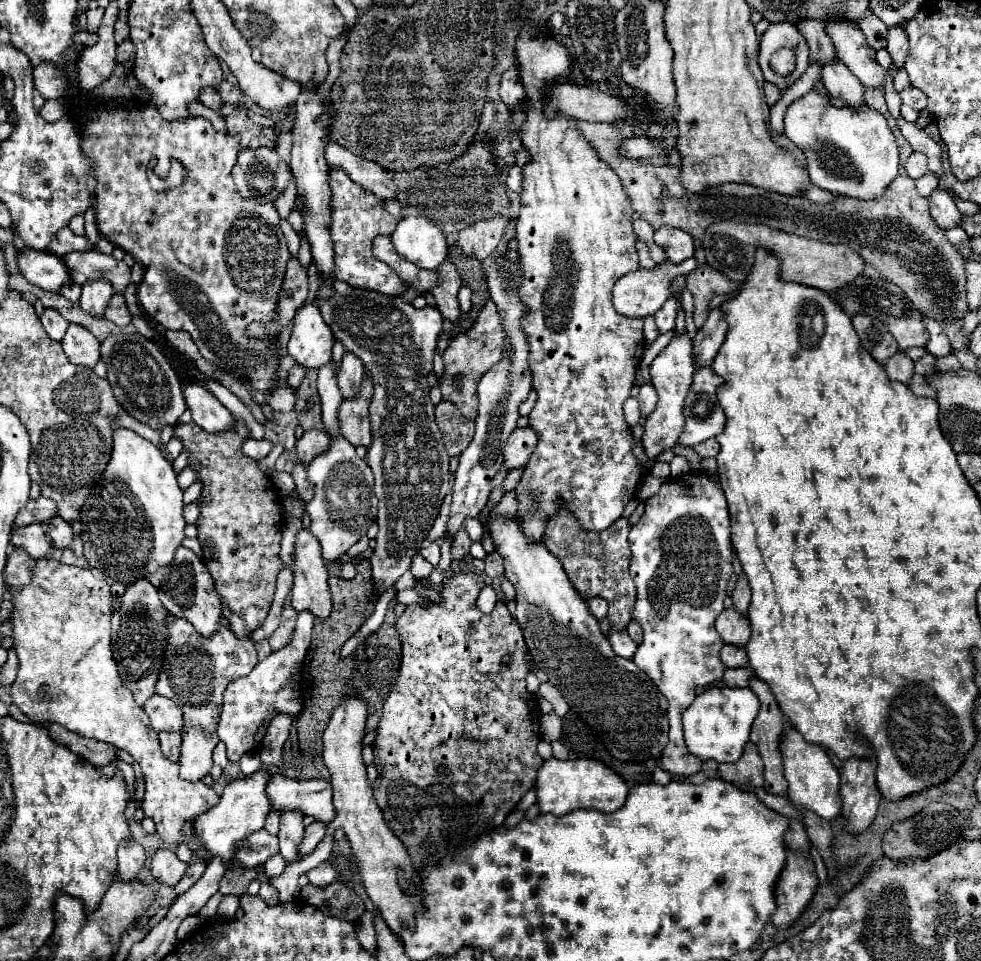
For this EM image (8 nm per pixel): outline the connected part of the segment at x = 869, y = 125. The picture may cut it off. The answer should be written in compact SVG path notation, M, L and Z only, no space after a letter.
M809 92L789 104L785 136L807 156L809 178L815 186L853 198L875 198L899 172L899 150L883 114L871 108L835 108L827 98Z

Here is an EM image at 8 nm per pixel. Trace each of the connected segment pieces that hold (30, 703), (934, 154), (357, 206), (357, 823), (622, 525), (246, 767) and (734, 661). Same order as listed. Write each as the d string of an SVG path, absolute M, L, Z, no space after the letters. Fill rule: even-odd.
M39 560L31 574L31 582L21 588L7 586L9 602L11 602L11 638L13 648L19 658L19 672L15 682L11 684L11 700L19 710L33 722L39 724L61 724L63 728L81 734L85 738L95 738L103 742L111 742L113 746L127 750L135 762L141 766L145 778L145 798L143 798L143 814L153 818L157 824L157 834L165 844L187 844L191 850L199 854L201 860L209 860L199 838L185 840L181 834L181 824L189 818L197 818L199 814L213 808L219 798L213 788L203 782L185 782L179 778L179 766L167 760L161 754L157 732L151 728L145 710L135 702L131 690L127 690L119 678L119 670L115 666L115 658L111 654L111 592L109 584L97 578L89 568L67 566L57 560ZM47 684L49 694L39 698L39 688Z
M903 118L897 120L897 126L901 130L901 134L905 136L905 140L911 144L911 148L915 152L921 152L927 156L929 160L929 172L933 172L937 178L943 178L943 162L941 162L941 148L935 140L931 140L925 130L917 128L911 122L905 122Z
M331 170L331 192L333 192L333 222L331 236L335 242L335 278L343 280L351 286L377 290L383 294L401 294L407 290L405 282L385 264L373 258L371 240L379 234L391 234L397 226L397 218L381 208L381 200L359 184L351 182L343 170Z
M347 698L331 716L327 730L323 732L323 762L329 768L331 774L331 786L333 786L333 806L335 806L335 820L327 825L327 831L323 840L316 849L300 860L288 864L284 872L273 879L270 883L279 892L279 902L291 902L298 897L300 887L298 880L301 874L318 866L321 862L328 860L334 844L334 832L337 828L345 830L345 836L351 844L351 850L355 854L357 866L359 866L359 876L367 888L369 898L373 900L375 908L381 912L383 920L391 928L393 934L401 936L401 932L411 926L415 930L415 914L423 910L423 904L419 900L419 894L415 894L415 868L411 864L411 858L383 820L383 814L379 806L375 804L373 790L367 782L365 774L365 764L361 758L361 738L363 738L363 726L367 718L367 706L359 698ZM399 874L405 874L409 880L411 892L403 890L399 884Z
M567 510L559 512L551 522L547 524L543 544L561 560L569 580L577 588L581 598L593 598L601 596L609 604L607 618L611 622L611 630L627 630L631 622L631 610L635 606L635 584L629 576L629 522L627 518L619 518L603 532L585 532L579 522L569 514Z
M247 752L241 760L239 760L241 770L245 772L245 776L251 776L257 768L259 768L259 756L255 752Z
M725 644L721 648L721 662L727 666L727 668L741 668L741 666L747 666L747 654L743 648L737 648L737 646L729 646Z

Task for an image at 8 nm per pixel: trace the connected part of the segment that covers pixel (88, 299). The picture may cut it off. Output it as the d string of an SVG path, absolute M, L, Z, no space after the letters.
M105 280L87 282L83 286L79 306L83 312L91 314L93 318L103 318L103 310L107 310L107 302L111 300L111 296L113 296L113 288L109 282Z

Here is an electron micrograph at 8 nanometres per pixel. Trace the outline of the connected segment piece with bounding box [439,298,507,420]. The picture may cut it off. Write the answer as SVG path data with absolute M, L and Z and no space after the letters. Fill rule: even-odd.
M491 298L487 300L487 304L479 310L479 316L475 320L475 324L465 332L455 336L447 350L443 352L443 366L445 372L439 380L441 386L441 394L443 400L453 402L461 414L469 420L477 418L477 382L481 380L481 376L491 370L495 364L499 364L499 360L503 358L503 342L505 342L505 326L501 320L501 310L495 306L495 302L491 302ZM453 376L463 376L463 386L459 390L453 388Z

